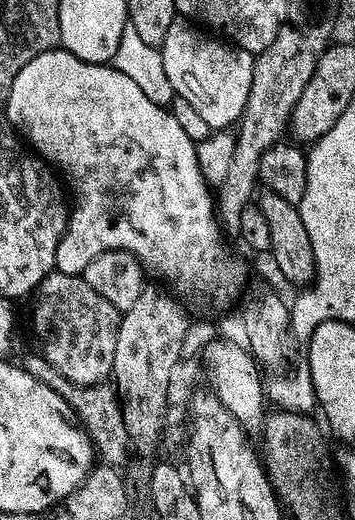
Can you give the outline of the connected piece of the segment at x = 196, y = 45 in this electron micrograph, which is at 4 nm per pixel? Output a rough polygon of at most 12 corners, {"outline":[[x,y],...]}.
{"outline":[[187,20],[161,53],[212,131],[238,123],[255,55]]}

